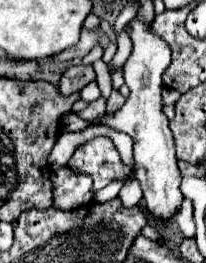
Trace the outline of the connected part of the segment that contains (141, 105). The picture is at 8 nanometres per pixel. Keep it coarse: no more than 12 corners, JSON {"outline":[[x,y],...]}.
{"outline":[[140,18],[123,64],[120,110],[92,124],[130,134],[144,206],[170,222],[184,198],[174,136],[160,100],[170,48]]}

